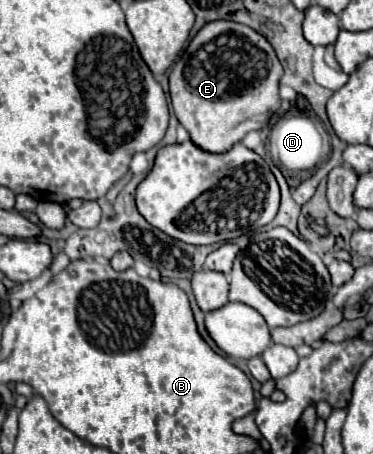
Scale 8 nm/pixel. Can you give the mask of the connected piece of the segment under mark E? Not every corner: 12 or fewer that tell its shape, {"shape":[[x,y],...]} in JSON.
{"shape":[[208,22],[172,66],[172,110],[220,154],[280,108],[262,34]]}

